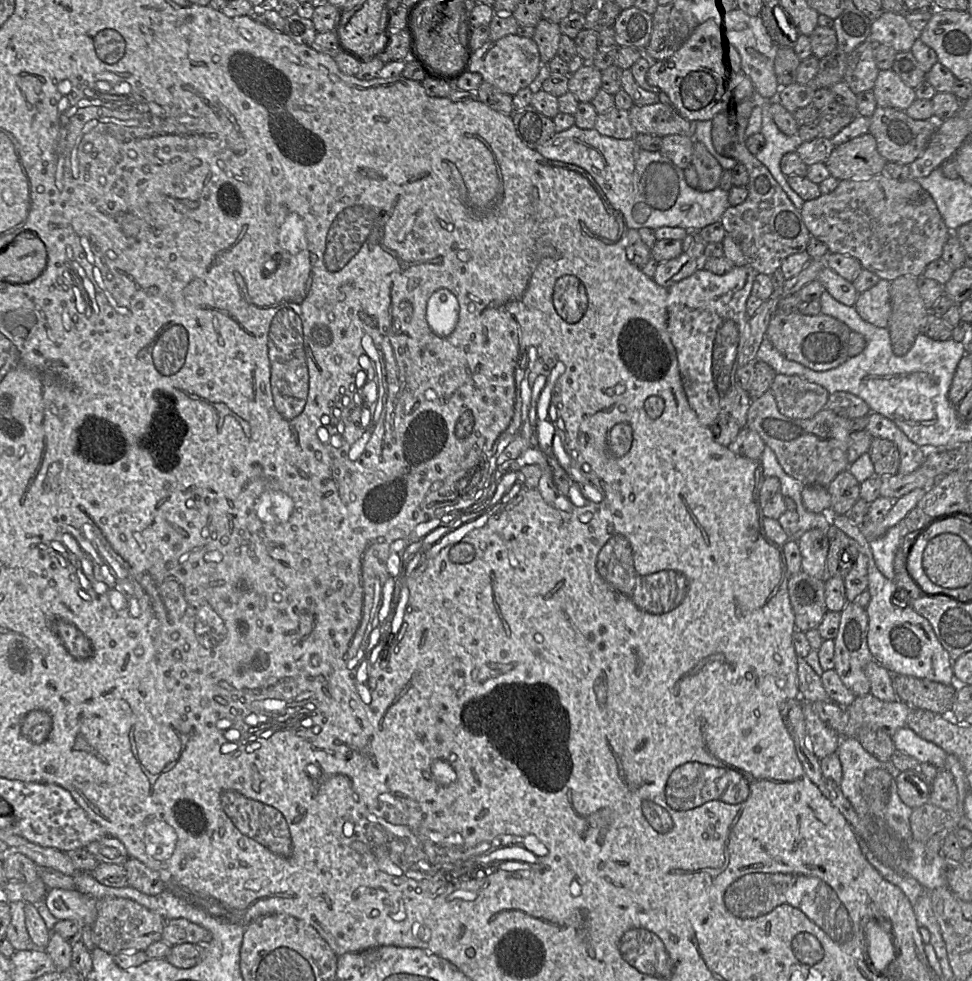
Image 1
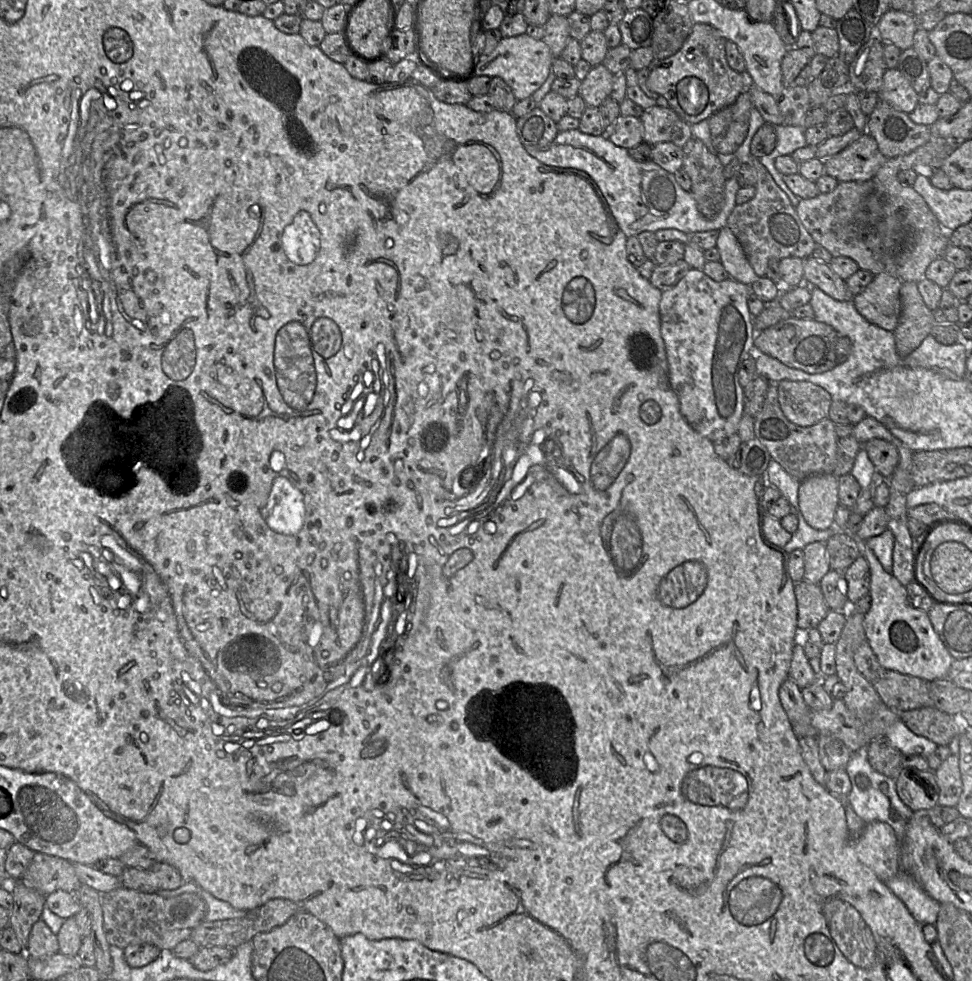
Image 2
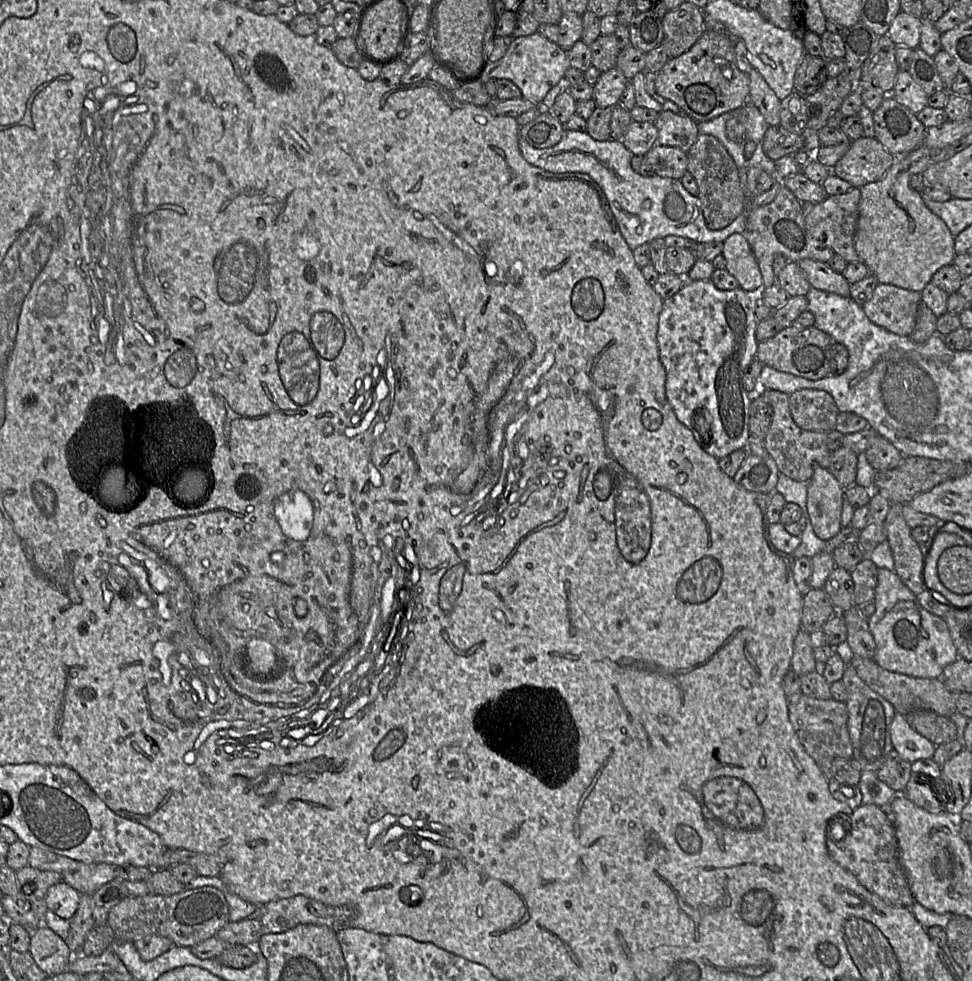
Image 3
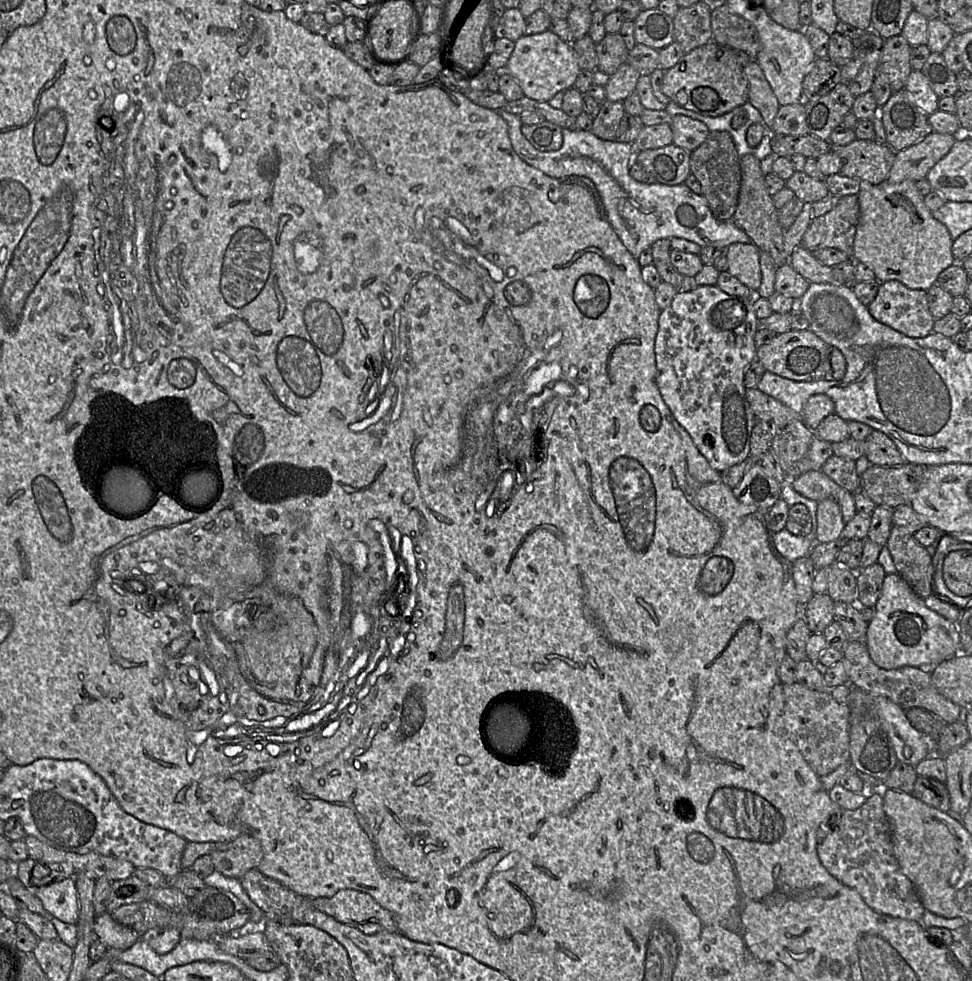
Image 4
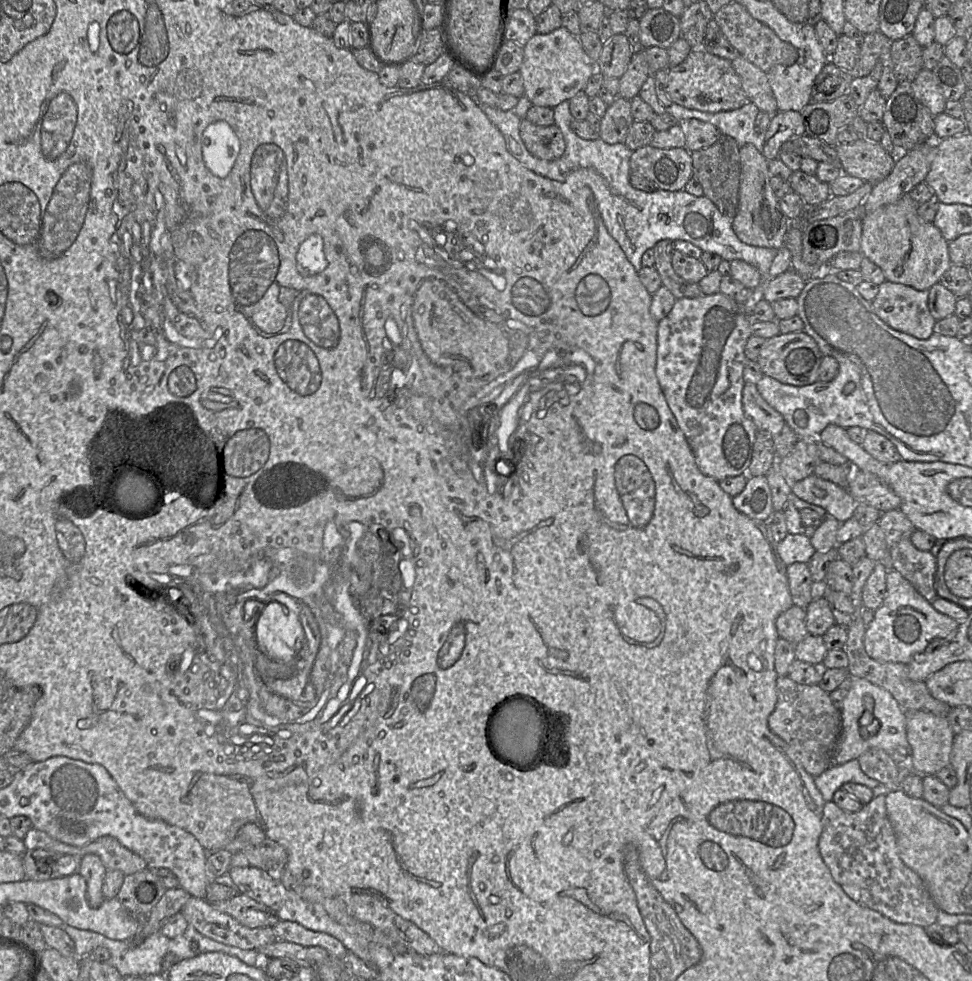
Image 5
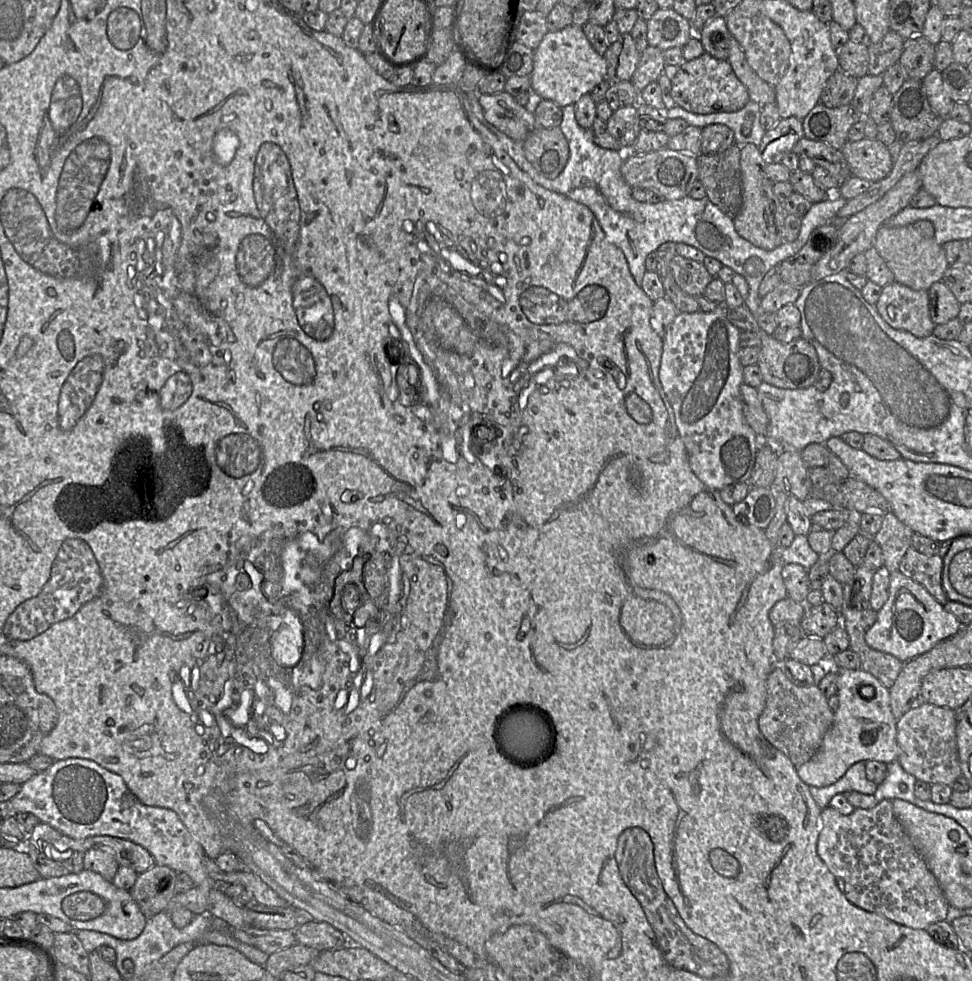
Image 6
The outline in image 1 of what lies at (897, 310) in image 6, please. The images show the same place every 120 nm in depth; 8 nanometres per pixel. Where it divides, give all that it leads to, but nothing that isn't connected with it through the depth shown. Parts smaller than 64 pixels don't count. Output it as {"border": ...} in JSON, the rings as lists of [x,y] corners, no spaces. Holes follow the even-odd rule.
{"border":[[[880,279],[876,285],[859,293],[854,305],[861,318],[876,327],[888,327],[891,315],[890,282]]]}

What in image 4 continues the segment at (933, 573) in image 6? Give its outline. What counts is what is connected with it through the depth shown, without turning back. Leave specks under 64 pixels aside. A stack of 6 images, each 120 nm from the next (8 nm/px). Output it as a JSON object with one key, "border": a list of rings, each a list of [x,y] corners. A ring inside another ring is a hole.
{"border":[[[893,525],[887,540],[897,574],[922,599],[933,594],[932,551],[921,546],[907,529]]]}

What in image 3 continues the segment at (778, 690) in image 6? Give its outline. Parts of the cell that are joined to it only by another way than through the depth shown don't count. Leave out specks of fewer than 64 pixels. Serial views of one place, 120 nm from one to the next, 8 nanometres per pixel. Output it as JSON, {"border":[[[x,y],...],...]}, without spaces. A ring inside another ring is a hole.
{"border":[[[802,692],[788,699],[788,716],[807,754],[820,769],[830,769],[836,758],[852,758],[853,746],[848,731],[848,709],[845,702],[809,697]]]}

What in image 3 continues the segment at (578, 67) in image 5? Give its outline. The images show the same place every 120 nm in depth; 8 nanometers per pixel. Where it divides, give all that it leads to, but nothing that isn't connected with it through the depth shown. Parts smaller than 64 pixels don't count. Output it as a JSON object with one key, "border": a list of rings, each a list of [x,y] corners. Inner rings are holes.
{"border":[[[537,31],[529,36],[512,37],[508,48],[501,56],[484,61],[480,78],[508,79],[520,89],[522,98],[540,105],[551,88],[563,83],[569,67],[568,52]]]}

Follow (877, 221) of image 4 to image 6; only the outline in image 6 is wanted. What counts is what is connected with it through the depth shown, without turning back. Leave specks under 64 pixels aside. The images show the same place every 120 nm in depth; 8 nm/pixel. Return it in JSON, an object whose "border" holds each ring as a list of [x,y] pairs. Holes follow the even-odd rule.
{"border":[[[883,224],[876,233],[873,246],[892,271],[895,281],[913,290],[927,291],[933,283],[942,280],[944,272],[949,267],[942,246],[934,238],[923,237],[912,225],[895,227]]]}

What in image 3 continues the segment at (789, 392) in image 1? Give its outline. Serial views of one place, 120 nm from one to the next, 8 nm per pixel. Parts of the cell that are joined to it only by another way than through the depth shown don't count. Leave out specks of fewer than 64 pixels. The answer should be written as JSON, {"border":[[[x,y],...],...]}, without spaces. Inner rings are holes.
{"border":[[[802,389],[789,395],[793,421],[807,431],[830,432],[835,429],[839,410],[826,391]]]}

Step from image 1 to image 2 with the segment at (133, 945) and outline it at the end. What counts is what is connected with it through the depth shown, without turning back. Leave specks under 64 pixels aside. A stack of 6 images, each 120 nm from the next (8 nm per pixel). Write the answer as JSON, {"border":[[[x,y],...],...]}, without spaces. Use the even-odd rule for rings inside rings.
{"border":[[[127,888],[100,893],[103,927],[111,946],[125,949],[131,945],[151,944],[161,951],[172,950],[187,940],[195,927],[205,920],[207,904],[198,893],[183,893],[165,898],[159,893],[144,893]]]}

